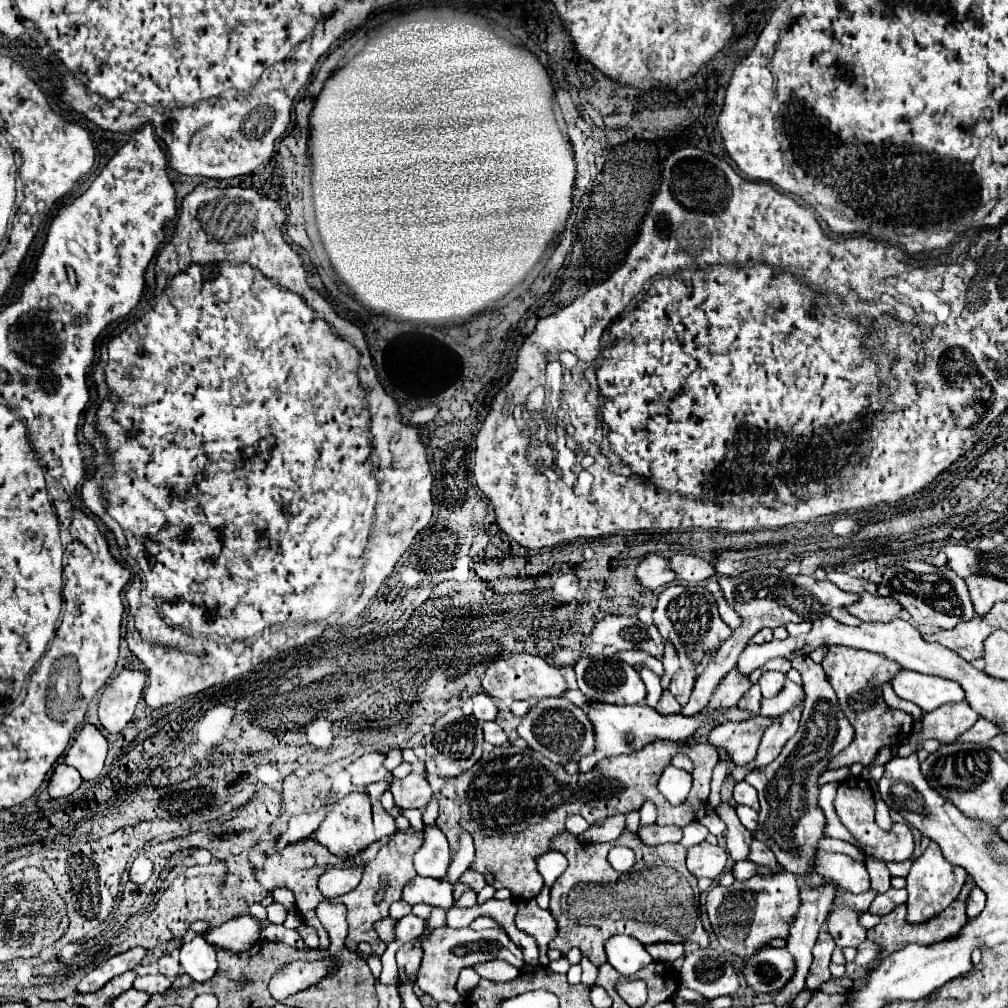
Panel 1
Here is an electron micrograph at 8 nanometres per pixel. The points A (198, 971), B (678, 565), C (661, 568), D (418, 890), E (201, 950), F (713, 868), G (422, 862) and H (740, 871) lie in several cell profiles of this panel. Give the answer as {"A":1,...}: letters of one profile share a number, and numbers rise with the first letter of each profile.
{"A":1,"B":2,"C":3,"D":4,"E":1,"F":5,"G":6,"H":7}

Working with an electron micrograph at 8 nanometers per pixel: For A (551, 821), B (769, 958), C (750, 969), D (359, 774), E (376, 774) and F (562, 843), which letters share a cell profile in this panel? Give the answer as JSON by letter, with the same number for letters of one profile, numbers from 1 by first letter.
{"A":1,"B":2,"C":2,"D":3,"E":3,"F":4}

